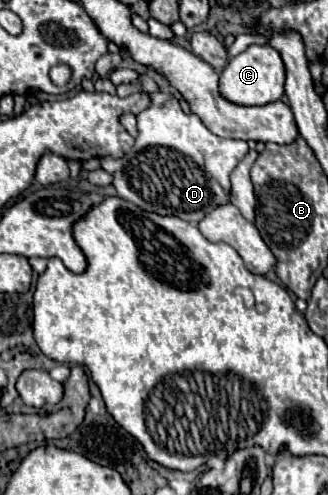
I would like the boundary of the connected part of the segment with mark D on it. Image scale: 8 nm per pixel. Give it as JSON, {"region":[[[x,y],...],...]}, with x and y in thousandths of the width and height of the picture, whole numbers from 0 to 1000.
{"region":[[[466,188],[460,192],[466,212],[418,232],[418,285],[405,301],[369,317],[338,321],[314,317],[308,337],[345,354],[345,374],[357,382],[357,394],[393,410],[412,410],[436,426],[460,426],[479,434],[534,434],[576,451],[607,451],[631,430],[643,430],[655,418],[698,406],[698,354],[723,337],[723,329],[753,313],[759,293],[729,281],[680,281],[643,269],[619,244],[588,228],[558,228],[546,216],[546,204],[515,188]]]}

